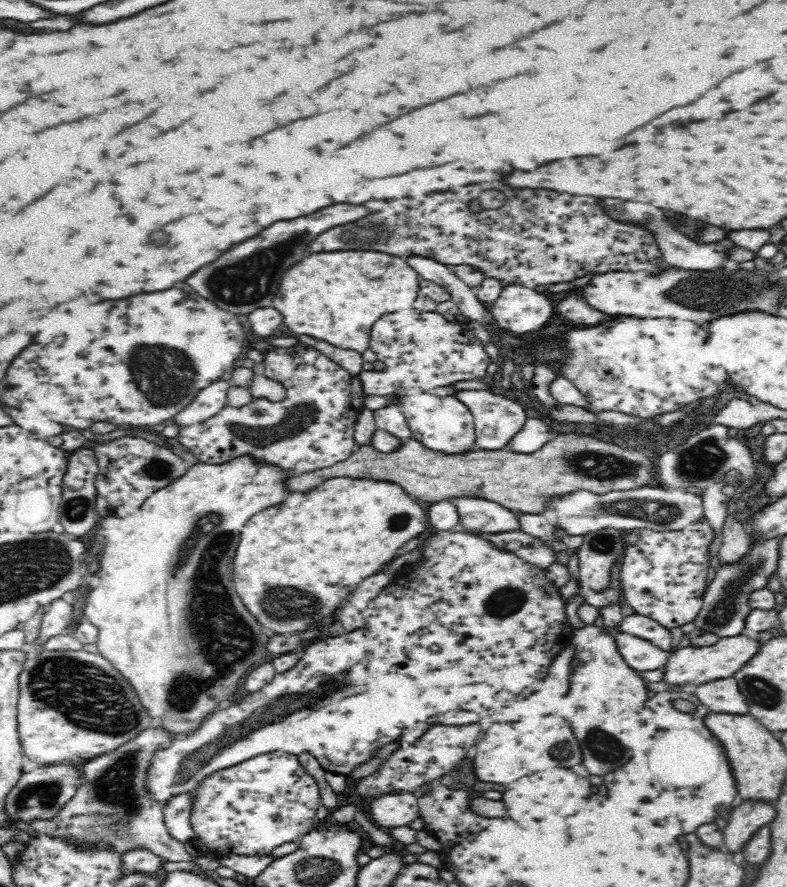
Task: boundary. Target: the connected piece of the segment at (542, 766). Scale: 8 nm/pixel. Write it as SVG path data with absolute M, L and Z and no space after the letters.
M548 714L540 720L502 722L490 726L484 732L484 736L478 740L476 756L474 756L474 770L478 778L496 784L510 784L538 770L546 770L554 766L572 768L576 764L582 764L582 752L572 732L572 724L568 724L562 716L556 714Z

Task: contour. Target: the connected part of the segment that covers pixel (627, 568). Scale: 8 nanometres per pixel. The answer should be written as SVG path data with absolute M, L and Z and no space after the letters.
M706 516L700 517L698 520L692 521L688 523L684 528L681 529L649 529L643 528L638 530L640 535L639 540L634 544L628 544L627 547L623 550L623 554L620 556L620 569L619 569L619 582L620 582L620 592L622 596L624 596L624 600L626 600L626 604L632 608L633 612L636 614L640 614L642 616L646 616L649 619L655 620L657 623L660 623L662 626L665 626L668 629L678 628L687 622L694 622L700 609L703 605L703 596L704 596L704 588L706 588L706 584L708 584L708 568L709 568L709 560L711 559L710 548L712 546L712 542L714 542L714 527L710 524L710 521L706 518Z

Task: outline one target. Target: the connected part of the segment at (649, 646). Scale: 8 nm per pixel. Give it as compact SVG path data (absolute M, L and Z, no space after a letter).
M622 632L615 637L624 661L639 672L664 669L670 658L669 651L658 648L652 642Z

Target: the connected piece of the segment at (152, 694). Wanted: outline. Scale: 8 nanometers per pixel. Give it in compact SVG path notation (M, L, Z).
M240 456L239 459L228 462L228 464L196 463L187 470L184 476L180 476L166 488L154 492L132 514L126 515L124 518L118 518L111 514L99 518L99 533L104 536L104 550L100 556L100 567L97 575L100 583L98 587L89 592L86 606L83 608L83 616L86 616L99 632L96 643L99 653L106 660L110 660L112 666L130 682L130 686L138 694L138 700L144 706L146 714L150 718L158 720L156 727L173 738L190 736L196 730L200 730L204 720L208 720L220 708L232 703L232 698L238 692L238 686L244 682L244 678L248 676L250 671L262 663L269 662L274 657L267 647L270 643L271 633L264 632L264 628L250 614L250 610L242 604L242 600L236 592L236 584L232 582L232 560L234 560L234 552L238 546L238 536L240 536L238 530L254 514L258 514L266 508L272 508L286 498L286 492L282 488L282 480L286 474L290 474L290 472L285 472L278 467L262 467L248 456Z

